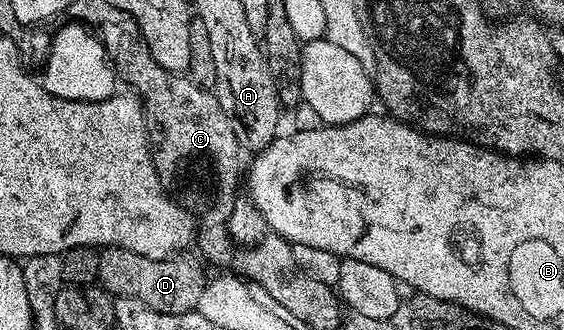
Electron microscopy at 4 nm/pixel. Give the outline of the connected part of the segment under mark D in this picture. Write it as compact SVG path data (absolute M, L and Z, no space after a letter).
M107 247L99 255L98 284L113 298L141 299L153 311L162 313L189 313L198 306L205 284L203 269L195 261L186 261L186 256L176 255L161 259L145 259L137 251L125 251Z

